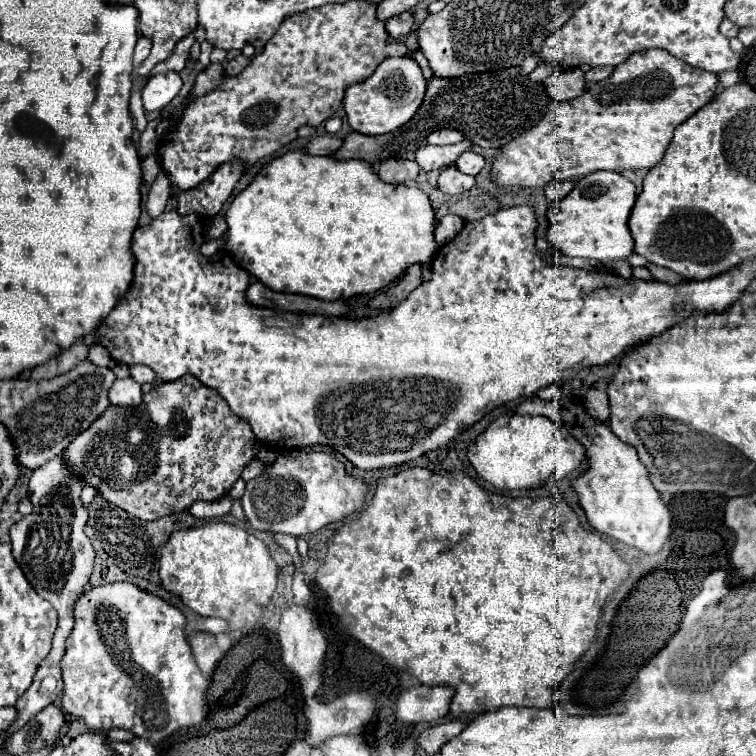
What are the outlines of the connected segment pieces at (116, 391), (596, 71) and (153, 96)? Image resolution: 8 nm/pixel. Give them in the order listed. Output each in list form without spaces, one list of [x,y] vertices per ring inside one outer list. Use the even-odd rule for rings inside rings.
[[[124,378],[112,384],[108,396],[110,396],[110,404],[114,406],[138,406],[142,400],[142,390],[140,384],[136,384],[136,380]]]
[[[606,66],[606,68],[592,68],[590,72],[584,74],[584,80],[586,80],[586,82],[600,82],[600,80],[608,78],[608,76],[612,74],[612,70],[614,70],[614,68],[608,68],[608,66]]]
[[[168,70],[154,74],[142,90],[144,108],[148,112],[160,112],[164,106],[172,102],[172,98],[180,92],[180,88],[182,88],[182,78],[178,72]]]

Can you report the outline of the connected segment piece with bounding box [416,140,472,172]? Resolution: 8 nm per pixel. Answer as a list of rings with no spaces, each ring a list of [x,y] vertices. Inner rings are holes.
[[[464,140],[460,144],[452,144],[452,146],[422,146],[416,152],[416,162],[426,172],[442,170],[442,168],[452,166],[456,162],[458,154],[470,146],[472,146],[470,140]]]

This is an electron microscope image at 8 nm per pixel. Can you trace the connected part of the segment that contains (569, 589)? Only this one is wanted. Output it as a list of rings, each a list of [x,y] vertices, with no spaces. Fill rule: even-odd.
[[[404,468],[398,474],[386,476],[378,480],[372,504],[354,520],[346,522],[334,536],[334,544],[328,548],[324,564],[318,568],[316,586],[322,594],[328,596],[332,610],[338,614],[346,632],[362,644],[368,652],[378,656],[382,662],[396,670],[410,672],[422,684],[428,686],[452,686],[456,690],[452,698],[452,714],[462,712],[488,712],[500,706],[552,706],[554,690],[558,684],[572,672],[572,664],[590,648],[596,638],[598,620],[602,616],[602,606],[608,596],[612,596],[622,582],[630,576],[630,566],[620,558],[620,554],[598,534],[588,532],[576,512],[568,506],[566,500],[558,500],[554,496],[506,496],[500,492],[490,492],[482,488],[476,480],[466,476],[464,472],[448,472],[434,474],[428,468]]]

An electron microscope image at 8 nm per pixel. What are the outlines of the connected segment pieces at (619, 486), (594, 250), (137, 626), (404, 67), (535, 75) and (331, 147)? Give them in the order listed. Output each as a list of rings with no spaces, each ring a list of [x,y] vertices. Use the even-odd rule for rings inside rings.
[[[540,398],[523,400],[515,409],[515,414],[544,414],[558,420],[576,440],[580,440],[590,458],[590,470],[572,482],[572,488],[580,496],[580,506],[584,508],[588,522],[600,534],[616,538],[628,546],[634,546],[646,554],[658,554],[672,534],[672,516],[666,508],[660,492],[648,480],[648,470],[636,456],[636,450],[624,444],[604,422],[590,418],[584,406],[570,398],[560,398],[554,402],[544,402]]]
[[[592,172],[576,182],[574,190],[548,210],[550,228],[546,240],[568,258],[590,258],[598,262],[626,260],[634,252],[628,216],[636,202],[636,186],[616,172]]]
[[[130,582],[92,586],[76,600],[74,628],[60,666],[64,676],[62,712],[84,720],[88,728],[102,734],[112,728],[126,728],[140,738],[160,742],[178,728],[198,724],[206,714],[204,692],[208,678],[196,668],[186,638],[186,616],[174,604]]]
[[[412,56],[386,58],[370,78],[346,88],[342,106],[346,110],[350,126],[356,132],[378,136],[394,132],[396,128],[404,126],[422,104],[424,92],[426,92],[426,80],[422,76],[418,62]]]
[[[547,63],[539,64],[536,69],[528,75],[528,78],[532,82],[542,82],[548,76],[550,76],[554,71],[554,68]]]
[[[316,136],[306,144],[306,152],[308,154],[316,154],[316,156],[332,156],[332,152],[336,152],[336,148],[340,148],[342,138],[338,136]]]

